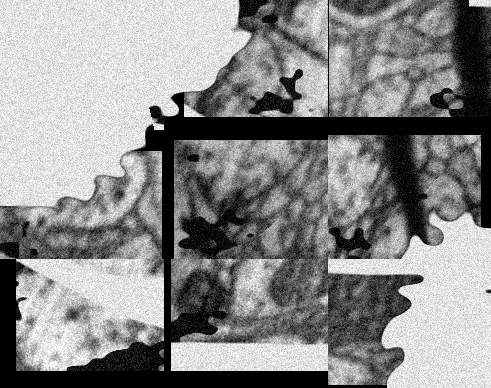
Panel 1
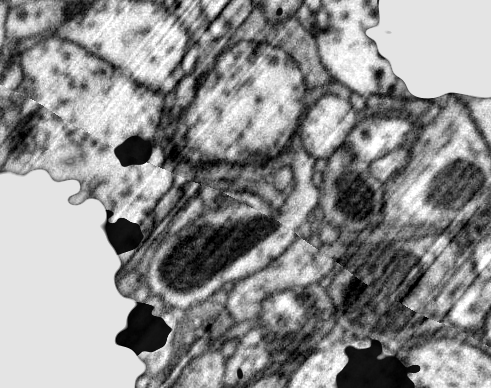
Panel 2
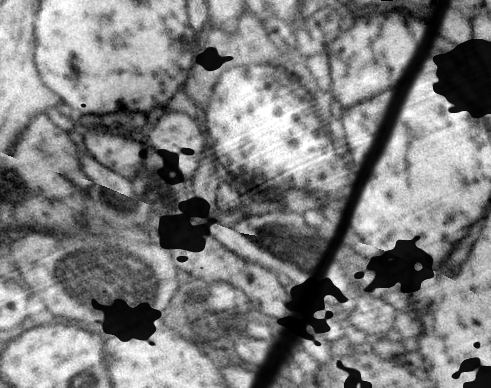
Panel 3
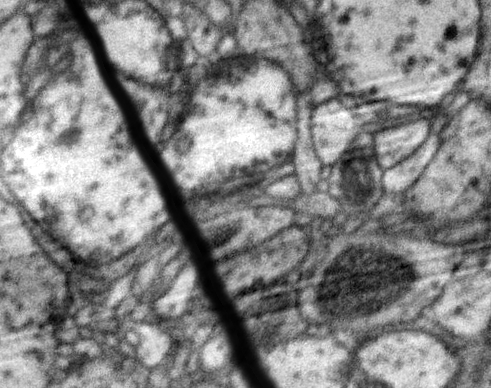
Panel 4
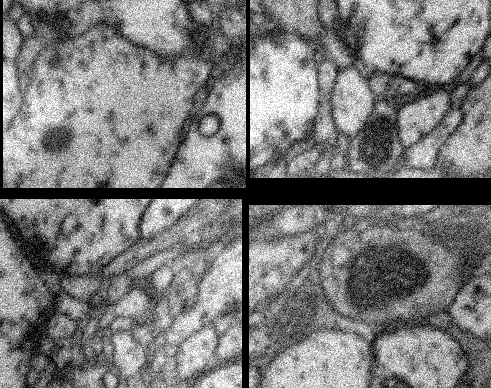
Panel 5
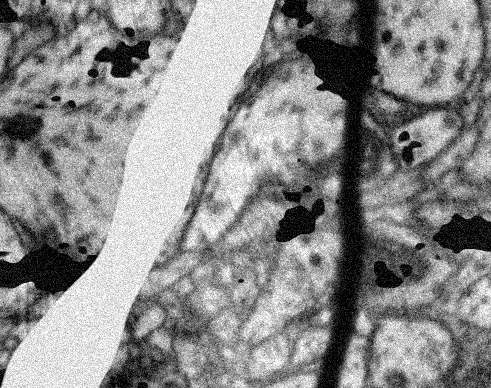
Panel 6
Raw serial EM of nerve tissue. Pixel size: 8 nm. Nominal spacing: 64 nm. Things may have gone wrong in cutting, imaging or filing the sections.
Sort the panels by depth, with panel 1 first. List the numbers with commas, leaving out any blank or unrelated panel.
1, 2, 3, 4, 5, 6

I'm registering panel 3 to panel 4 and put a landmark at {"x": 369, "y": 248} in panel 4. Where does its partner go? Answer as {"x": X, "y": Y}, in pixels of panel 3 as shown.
{"x": 107, "y": 242}

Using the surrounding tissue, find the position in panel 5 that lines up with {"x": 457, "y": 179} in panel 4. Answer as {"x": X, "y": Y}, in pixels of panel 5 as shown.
{"x": 472, "y": 157}

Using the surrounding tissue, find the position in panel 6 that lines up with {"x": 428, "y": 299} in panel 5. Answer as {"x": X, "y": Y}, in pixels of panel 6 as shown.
{"x": 431, "y": 298}

